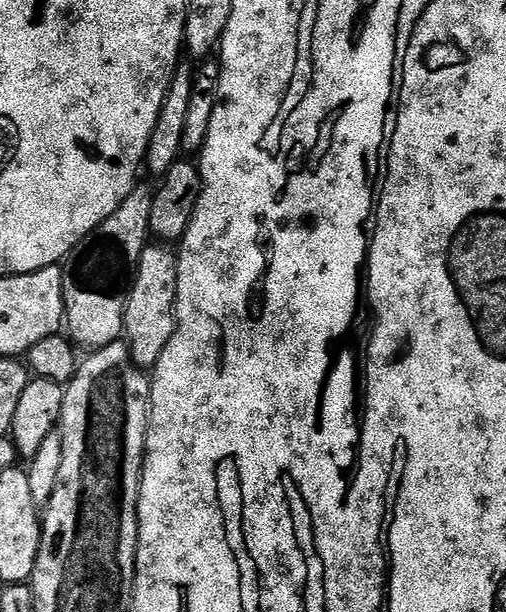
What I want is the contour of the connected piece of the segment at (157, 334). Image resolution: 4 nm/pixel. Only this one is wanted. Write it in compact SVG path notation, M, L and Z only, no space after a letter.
M160 242L147 245L138 262L136 280L132 284L132 293L128 296L128 305L124 315L123 339L128 345L132 361L145 370L155 368L166 342L176 329L176 295L178 294L178 270L176 269L177 253L171 247Z

